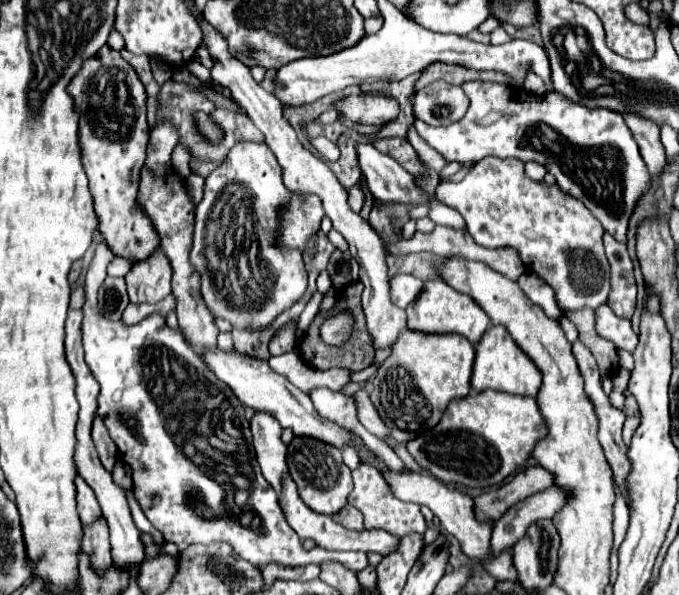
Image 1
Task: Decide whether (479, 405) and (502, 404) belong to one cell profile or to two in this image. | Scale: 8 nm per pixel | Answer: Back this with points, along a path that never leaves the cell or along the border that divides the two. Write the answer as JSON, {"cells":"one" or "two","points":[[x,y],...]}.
{"cells":"one","points":[[490,397]]}

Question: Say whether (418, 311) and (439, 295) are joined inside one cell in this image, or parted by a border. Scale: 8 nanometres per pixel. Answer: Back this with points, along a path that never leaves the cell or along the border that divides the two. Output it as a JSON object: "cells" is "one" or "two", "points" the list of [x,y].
{"cells":"one","points":[[431,303]]}

